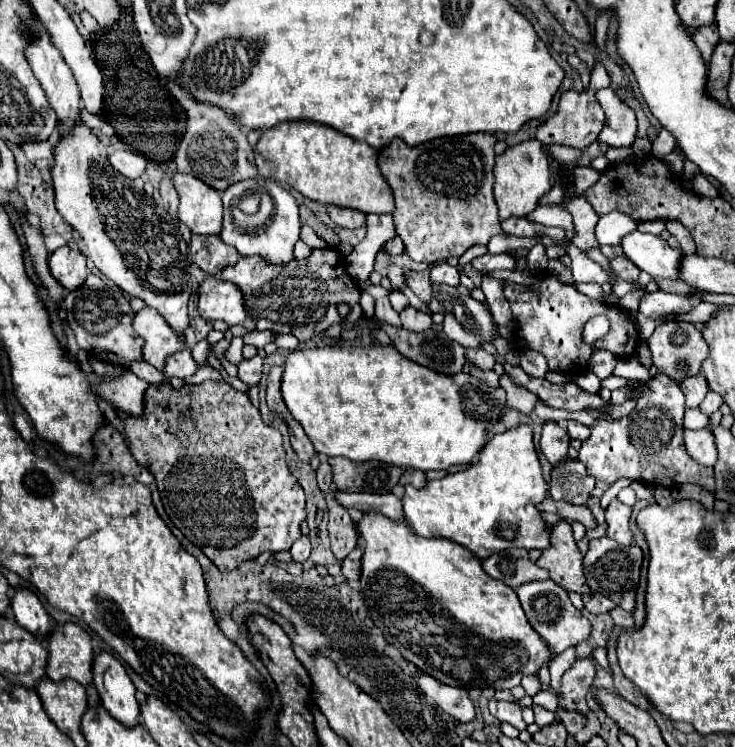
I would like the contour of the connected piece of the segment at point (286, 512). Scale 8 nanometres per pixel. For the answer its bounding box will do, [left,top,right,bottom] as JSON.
[121,380,305,572]

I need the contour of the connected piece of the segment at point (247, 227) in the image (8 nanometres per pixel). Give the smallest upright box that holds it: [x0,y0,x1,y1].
[221,178,301,266]

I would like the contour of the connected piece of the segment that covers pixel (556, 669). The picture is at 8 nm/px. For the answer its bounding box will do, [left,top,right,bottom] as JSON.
[549,647,576,694]

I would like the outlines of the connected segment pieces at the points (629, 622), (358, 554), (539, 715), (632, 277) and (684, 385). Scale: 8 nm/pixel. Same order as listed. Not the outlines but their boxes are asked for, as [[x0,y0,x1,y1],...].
[[609,606,633,630],[343,544,363,580],[533,704,555,728],[609,256,641,284],[681,374,709,408]]

